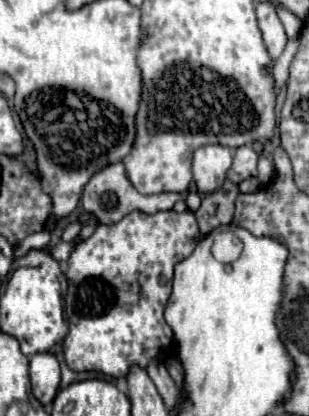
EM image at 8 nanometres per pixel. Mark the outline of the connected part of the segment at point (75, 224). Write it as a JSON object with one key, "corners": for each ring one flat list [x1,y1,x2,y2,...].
{"corners":[[72,221,72,223,68,223,68,225,64,227,60,239,62,239,62,241,74,241,74,239,78,237,80,229,82,229,82,223,80,223,80,221]]}

